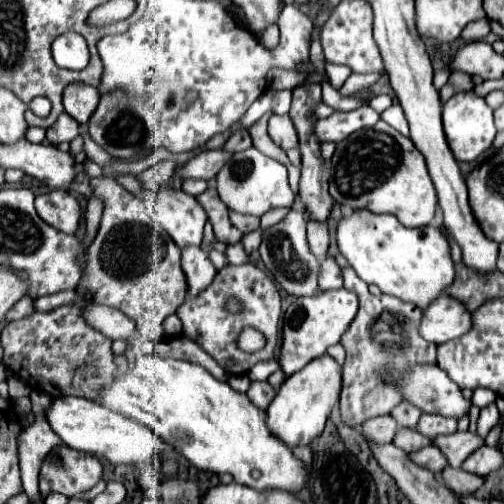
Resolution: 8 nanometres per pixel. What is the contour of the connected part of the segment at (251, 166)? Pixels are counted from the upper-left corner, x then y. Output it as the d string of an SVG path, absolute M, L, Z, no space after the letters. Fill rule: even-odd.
M254 146L244 152L236 152L230 158L230 162L216 176L216 188L218 188L222 202L230 210L240 212L240 214L250 214L250 216L262 216L272 208L292 206L292 202L294 202L294 194L288 186L286 166L280 164L278 160L262 154Z

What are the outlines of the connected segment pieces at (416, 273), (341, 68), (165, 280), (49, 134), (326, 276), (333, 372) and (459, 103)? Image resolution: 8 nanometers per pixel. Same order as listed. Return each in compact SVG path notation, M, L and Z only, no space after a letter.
M356 210L352 216L346 216L338 222L336 240L338 240L338 248L342 256L350 262L350 266L366 284L376 284L384 294L416 304L422 310L426 310L436 298L440 298L446 286L454 282L454 262L450 258L450 244L446 236L434 226L406 228L394 216L372 214L370 210Z
M326 64L326 74L331 79L331 85L338 90L352 74L352 70L344 65Z
M114 178L92 180L92 188L94 194L104 200L106 206L96 240L92 240L88 248L88 264L84 270L84 278L80 280L80 286L94 294L94 302L116 308L124 312L130 320L134 320L136 330L144 342L156 340L164 334L164 320L178 310L178 306L186 300L188 294L186 274L180 266L180 248L172 242L172 238L168 238L166 230L146 212L144 200L126 192Z
M62 112L56 124L46 130L46 138L54 146L58 146L60 142L72 142L78 134L80 134L80 124L76 124L74 118L70 118L70 114L66 112Z
M334 258L322 260L318 284L320 284L320 290L336 290L336 288L342 288L342 284L344 284L342 282L342 272L340 272L340 266L336 264Z
M324 354L282 382L282 386L276 392L276 398L266 410L268 412L266 424L288 446L306 446L318 434L322 434L332 408L338 404L340 390L342 390L342 366L332 356Z
M458 92L454 94L442 110L442 122L444 122L444 134L446 142L454 154L456 160L468 162L476 160L482 152L486 152L492 146L492 140L496 136L496 126L494 126L494 116L492 108L484 102L484 98L476 96L474 92Z

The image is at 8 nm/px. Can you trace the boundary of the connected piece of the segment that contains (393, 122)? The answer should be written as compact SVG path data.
M390 106L384 114L382 120L388 122L392 128L396 128L398 132L408 132L408 122L404 118L404 110L400 110L400 106Z

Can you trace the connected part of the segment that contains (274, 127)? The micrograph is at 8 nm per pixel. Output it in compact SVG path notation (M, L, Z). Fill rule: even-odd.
M274 114L270 120L268 120L268 134L270 138L282 146L284 150L292 148L292 146L298 146L298 136L296 136L296 130L292 126L292 120L288 114L284 116L278 116Z

